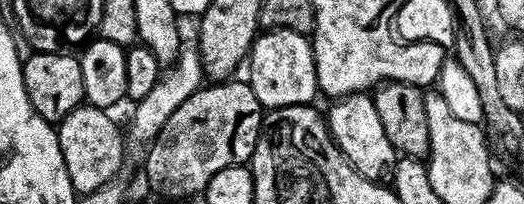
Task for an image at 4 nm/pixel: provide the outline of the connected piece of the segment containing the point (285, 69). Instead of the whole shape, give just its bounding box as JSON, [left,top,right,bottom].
[246,28,318,110]

